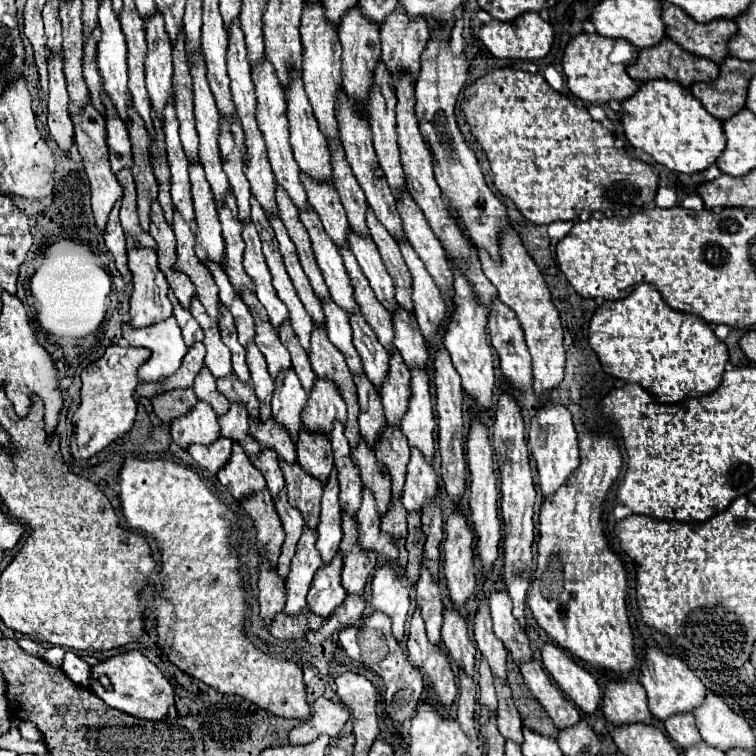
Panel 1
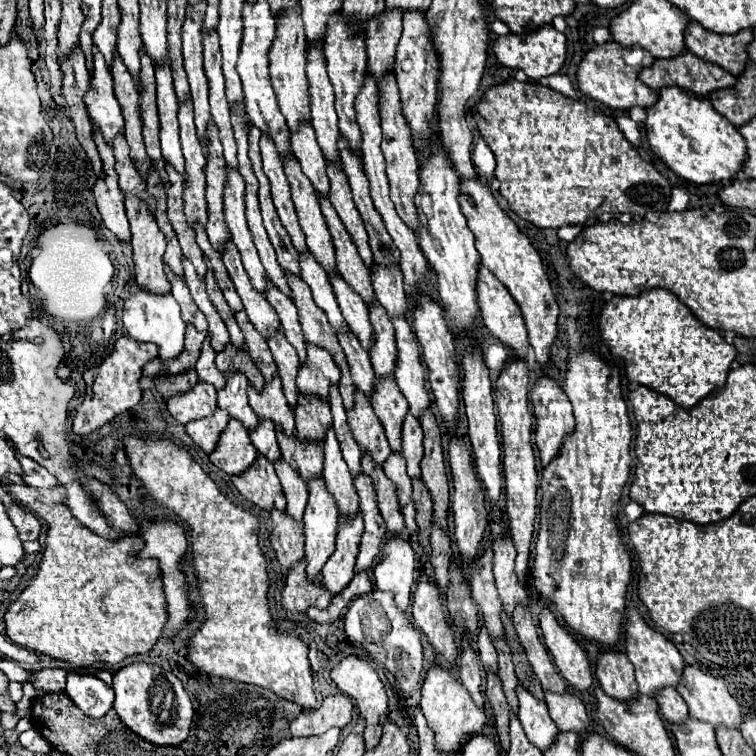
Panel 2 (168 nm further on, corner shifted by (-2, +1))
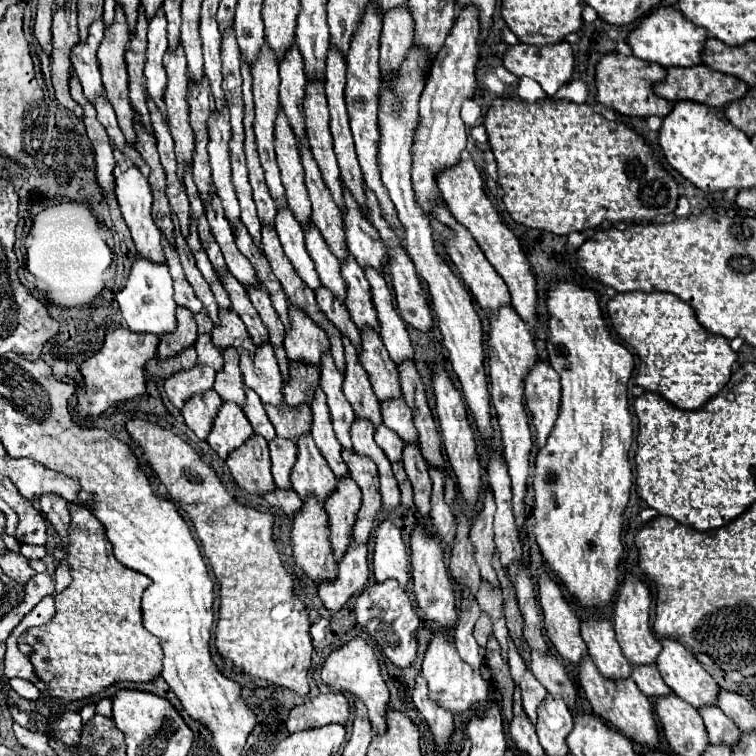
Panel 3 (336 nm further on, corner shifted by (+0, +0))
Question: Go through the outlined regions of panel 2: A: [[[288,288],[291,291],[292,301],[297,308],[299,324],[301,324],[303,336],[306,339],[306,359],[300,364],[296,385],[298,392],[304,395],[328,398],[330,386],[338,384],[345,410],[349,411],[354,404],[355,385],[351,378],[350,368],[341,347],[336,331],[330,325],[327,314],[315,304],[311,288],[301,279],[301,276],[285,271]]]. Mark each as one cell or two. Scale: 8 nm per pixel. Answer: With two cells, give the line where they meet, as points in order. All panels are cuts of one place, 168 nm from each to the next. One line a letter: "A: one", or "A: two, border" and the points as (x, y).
A: two, border (306, 342), (308, 341), (324, 348), (332, 356), (339, 372), (338, 383)

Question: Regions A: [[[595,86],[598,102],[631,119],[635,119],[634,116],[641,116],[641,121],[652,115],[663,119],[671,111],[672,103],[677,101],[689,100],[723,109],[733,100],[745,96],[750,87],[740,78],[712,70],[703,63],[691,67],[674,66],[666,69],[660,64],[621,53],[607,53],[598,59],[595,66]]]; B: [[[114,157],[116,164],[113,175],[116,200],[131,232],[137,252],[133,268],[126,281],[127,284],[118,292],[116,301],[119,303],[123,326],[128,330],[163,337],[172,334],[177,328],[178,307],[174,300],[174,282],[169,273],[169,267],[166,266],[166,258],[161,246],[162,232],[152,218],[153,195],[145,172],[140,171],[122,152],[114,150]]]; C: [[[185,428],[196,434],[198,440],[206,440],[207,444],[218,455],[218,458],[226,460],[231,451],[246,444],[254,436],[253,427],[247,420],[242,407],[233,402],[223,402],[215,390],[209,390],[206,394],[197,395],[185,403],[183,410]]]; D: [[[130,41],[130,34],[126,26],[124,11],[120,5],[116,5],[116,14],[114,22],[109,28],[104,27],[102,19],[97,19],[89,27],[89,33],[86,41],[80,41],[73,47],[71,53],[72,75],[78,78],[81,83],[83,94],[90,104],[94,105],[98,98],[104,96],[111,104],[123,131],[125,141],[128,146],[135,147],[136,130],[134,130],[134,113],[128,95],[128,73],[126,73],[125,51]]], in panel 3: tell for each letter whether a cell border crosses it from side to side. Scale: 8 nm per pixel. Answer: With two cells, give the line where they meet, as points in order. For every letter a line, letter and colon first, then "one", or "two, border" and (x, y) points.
A: two, border (666, 69), (662, 80), (655, 82), (651, 88), (654, 93), (671, 103)
B: two, border (137, 255), (151, 261), (165, 265)
C: two, border (223, 402), (214, 417), (206, 441)
D: two, border (106, 28), (96, 51), (103, 95)

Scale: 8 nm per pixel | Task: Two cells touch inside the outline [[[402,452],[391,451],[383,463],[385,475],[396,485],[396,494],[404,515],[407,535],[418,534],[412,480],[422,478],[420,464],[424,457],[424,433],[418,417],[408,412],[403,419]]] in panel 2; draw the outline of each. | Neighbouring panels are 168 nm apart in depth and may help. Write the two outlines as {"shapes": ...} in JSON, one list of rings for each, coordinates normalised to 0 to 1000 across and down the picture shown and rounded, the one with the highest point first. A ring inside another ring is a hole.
{"shapes":[[[[540,545],[534,552],[529,578],[540,628],[545,635],[558,632],[556,614],[561,604],[561,573],[553,552],[548,548]]],[[[519,595],[505,618],[509,628],[524,642],[524,653],[534,681],[538,708],[553,706],[550,669],[545,659],[545,634],[538,626],[537,608],[532,598]]]]}

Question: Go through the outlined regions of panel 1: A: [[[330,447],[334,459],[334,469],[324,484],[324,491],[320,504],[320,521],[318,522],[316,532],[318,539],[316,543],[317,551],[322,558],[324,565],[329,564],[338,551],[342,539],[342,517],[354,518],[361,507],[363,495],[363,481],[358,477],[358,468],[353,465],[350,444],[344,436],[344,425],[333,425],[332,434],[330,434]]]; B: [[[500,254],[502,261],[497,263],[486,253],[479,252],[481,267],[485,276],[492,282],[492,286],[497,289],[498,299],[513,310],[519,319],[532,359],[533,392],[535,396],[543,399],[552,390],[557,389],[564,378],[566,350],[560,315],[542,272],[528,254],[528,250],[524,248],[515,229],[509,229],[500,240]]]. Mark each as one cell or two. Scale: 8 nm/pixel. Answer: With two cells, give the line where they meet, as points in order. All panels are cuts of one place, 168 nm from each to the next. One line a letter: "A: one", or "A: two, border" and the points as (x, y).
A: two, border (335, 468), (339, 489), (338, 502), (343, 515)
B: one

